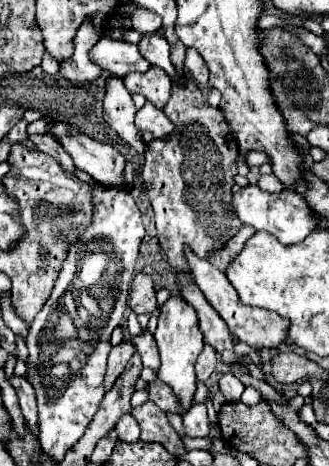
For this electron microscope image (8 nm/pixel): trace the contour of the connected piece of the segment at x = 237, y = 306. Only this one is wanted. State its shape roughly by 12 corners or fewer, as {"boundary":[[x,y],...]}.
{"boundary":[[184,247],[196,285],[254,349],[286,341],[288,321],[244,305],[228,277]]}

